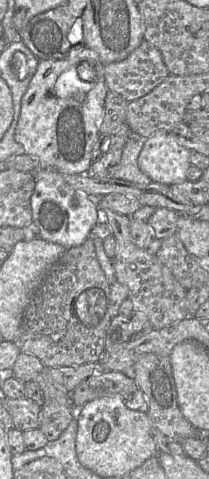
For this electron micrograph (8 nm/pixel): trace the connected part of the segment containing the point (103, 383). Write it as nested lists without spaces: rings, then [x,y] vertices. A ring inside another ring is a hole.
[[[106,371],[93,375],[81,382],[69,392],[73,406],[83,406],[86,403],[102,397],[121,395],[126,400],[139,390],[134,379],[119,371]]]

